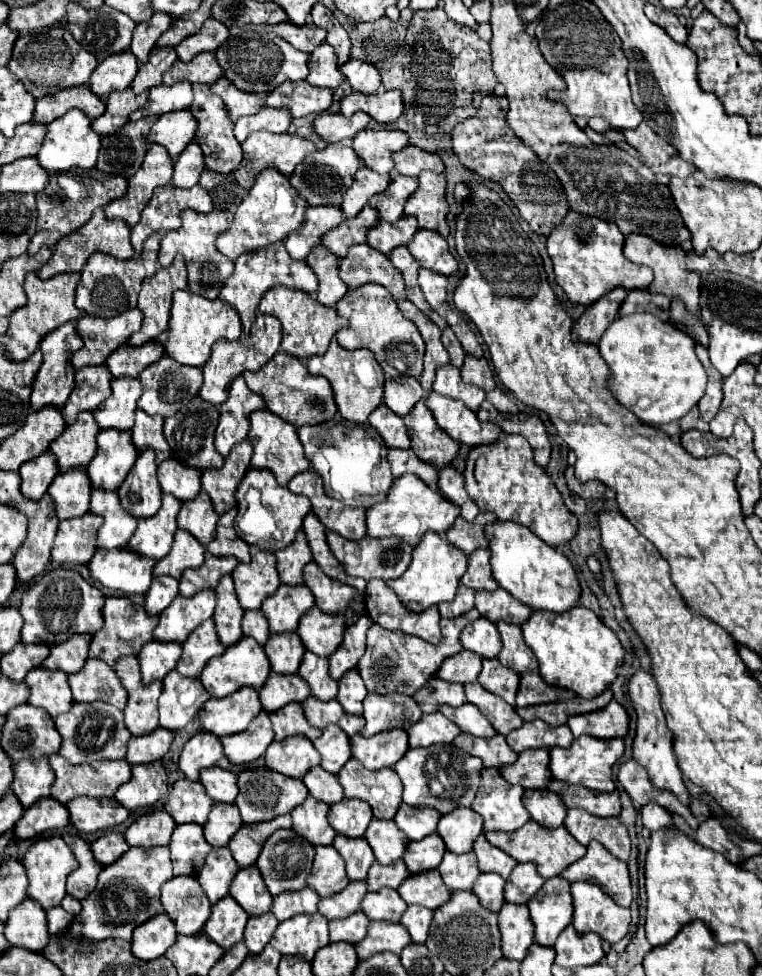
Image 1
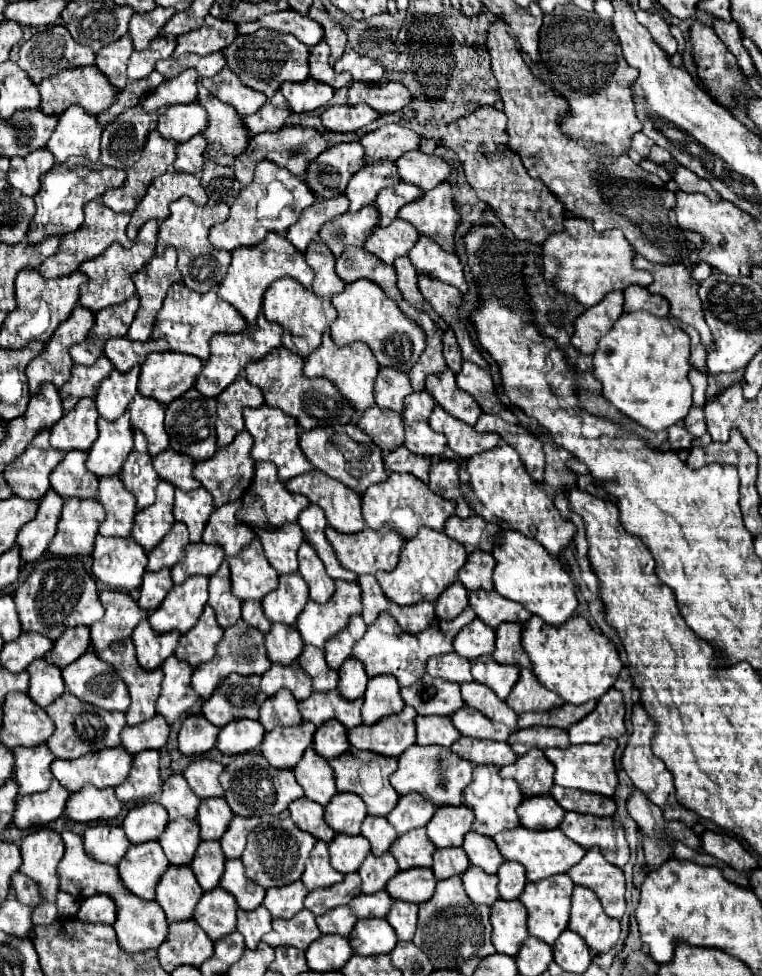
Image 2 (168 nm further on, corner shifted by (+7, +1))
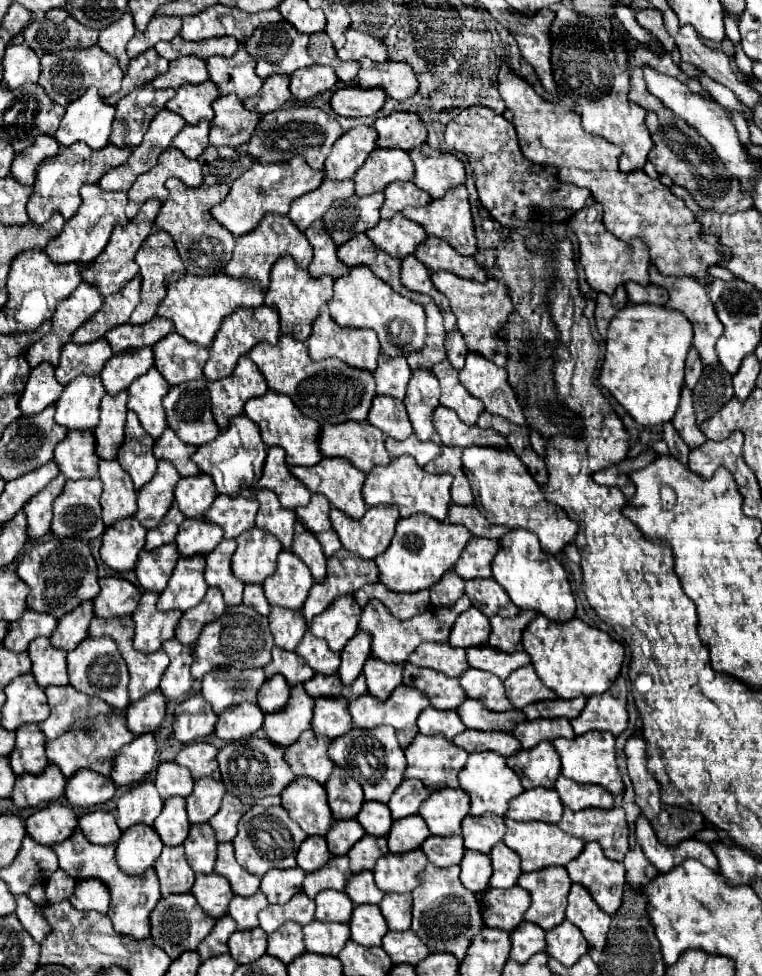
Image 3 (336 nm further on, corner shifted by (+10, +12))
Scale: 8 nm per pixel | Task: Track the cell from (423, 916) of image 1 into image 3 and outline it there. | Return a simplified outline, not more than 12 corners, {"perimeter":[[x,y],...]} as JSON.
{"perimeter":[[384,893],[380,911],[392,931],[410,929],[412,895]]}

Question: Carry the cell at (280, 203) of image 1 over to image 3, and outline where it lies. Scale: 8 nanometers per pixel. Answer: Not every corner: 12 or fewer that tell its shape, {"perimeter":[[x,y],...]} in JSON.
{"perimeter":[[304,157],[254,163],[212,215],[234,237],[324,181]]}

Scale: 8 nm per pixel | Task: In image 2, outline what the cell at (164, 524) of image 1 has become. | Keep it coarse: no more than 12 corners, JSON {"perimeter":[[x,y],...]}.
{"perimeter":[[159,482],[153,506],[135,514],[131,538],[151,552],[175,518],[173,486]]}

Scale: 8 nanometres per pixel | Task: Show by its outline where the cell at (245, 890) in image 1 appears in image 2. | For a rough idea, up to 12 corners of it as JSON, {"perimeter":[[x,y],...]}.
{"perimeter":[[227,860],[219,886],[241,910],[255,910],[265,888],[245,876],[241,860]]}

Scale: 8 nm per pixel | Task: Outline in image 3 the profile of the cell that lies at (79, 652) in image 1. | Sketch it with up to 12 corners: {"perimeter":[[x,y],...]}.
{"perimeter":[[92,601],[58,621],[50,641],[64,651],[88,637]]}

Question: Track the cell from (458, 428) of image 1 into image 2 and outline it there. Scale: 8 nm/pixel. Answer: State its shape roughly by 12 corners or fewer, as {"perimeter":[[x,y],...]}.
{"perimeter":[[439,404],[429,424],[459,458],[491,450],[501,438],[479,434]]}

